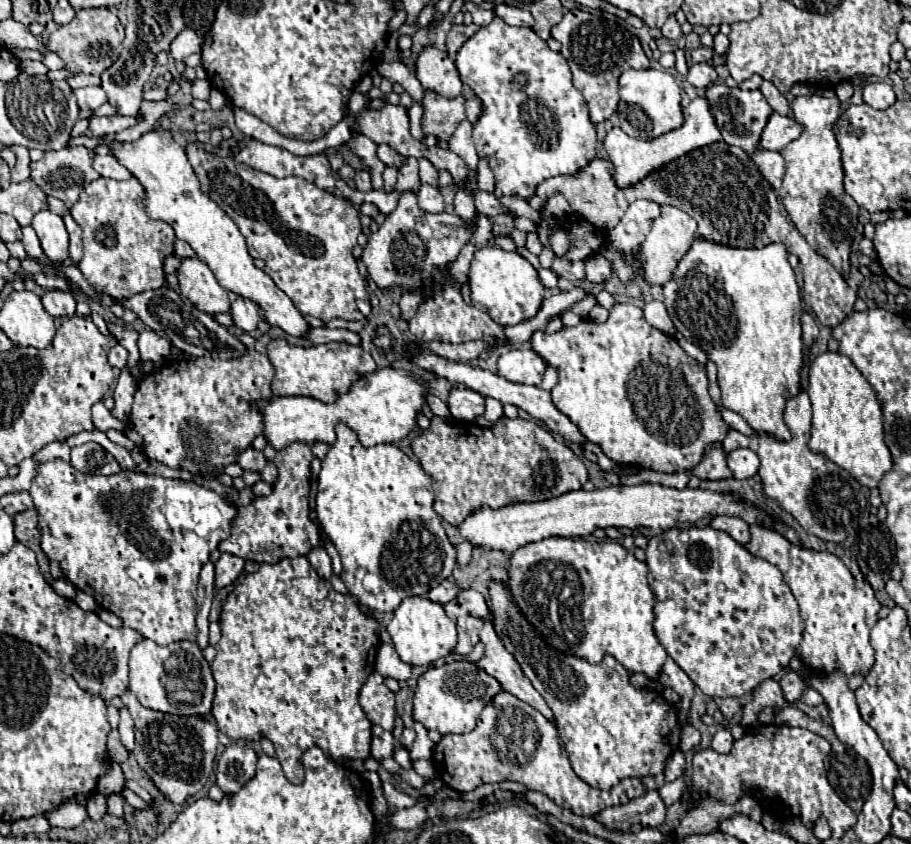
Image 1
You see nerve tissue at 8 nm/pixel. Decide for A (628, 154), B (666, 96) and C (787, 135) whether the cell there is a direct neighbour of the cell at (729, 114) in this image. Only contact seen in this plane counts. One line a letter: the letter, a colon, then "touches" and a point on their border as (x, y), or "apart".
A: touches (713, 115)
B: apart
C: touches (763, 130)

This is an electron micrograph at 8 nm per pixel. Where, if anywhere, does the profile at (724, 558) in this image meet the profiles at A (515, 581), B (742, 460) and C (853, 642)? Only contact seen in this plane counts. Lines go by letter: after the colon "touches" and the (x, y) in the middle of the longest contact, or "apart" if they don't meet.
A: touches (655, 632)
B: apart
C: touches (789, 589)

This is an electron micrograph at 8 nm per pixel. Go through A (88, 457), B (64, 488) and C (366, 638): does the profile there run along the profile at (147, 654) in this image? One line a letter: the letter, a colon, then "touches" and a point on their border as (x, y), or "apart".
A: apart
B: touches (170, 643)
C: touches (215, 689)

